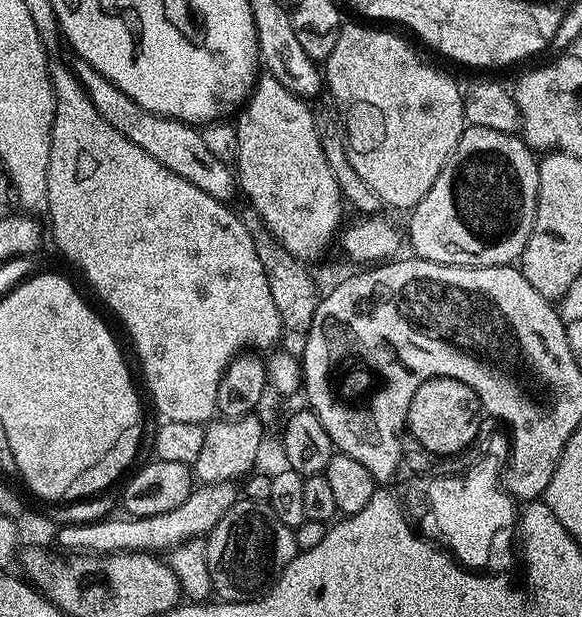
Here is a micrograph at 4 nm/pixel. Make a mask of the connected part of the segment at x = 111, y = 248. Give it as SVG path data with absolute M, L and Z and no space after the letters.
M54 61L50 66L50 82L54 88L54 118L52 119L52 151L48 155L48 218L50 217L50 225L48 221L48 229L54 232L54 241L58 244L58 249L71 261L74 265L79 265L82 268L82 273L86 276L86 281L92 288L98 292L98 297L122 320L124 328L130 332L130 337L134 340L134 349L138 352L138 361L142 364L142 377L146 380L146 389L150 392L150 397L154 400L154 405L158 408L159 418L167 421L179 421L180 423L196 423L202 425L209 422L216 413L216 391L220 391L220 379L224 375L224 371L228 367L228 363L232 363L232 359L238 356L247 348L249 341L263 341L266 345L274 345L284 336L284 328L279 311L272 301L271 288L268 285L266 272L263 264L260 263L260 258L256 255L255 244L252 243L252 237L248 235L248 230L241 221L237 212L230 210L231 206L224 201L212 199L212 195L208 195L208 191L200 191L200 187L196 187L193 183L188 183L188 179L184 179L180 175L176 175L172 171L168 171L168 167L164 167L164 163L159 163L157 159L152 159L152 155L148 155L148 151L143 151L141 147L136 147L136 143L132 143L132 139L124 139L124 135L120 135L120 131L116 131L116 127L112 127L108 123L104 123L104 119L96 111L96 107L92 107L92 99L88 99L88 95L83 91L82 84L78 82L78 77L74 74L73 68L69 64L65 65L62 61Z

